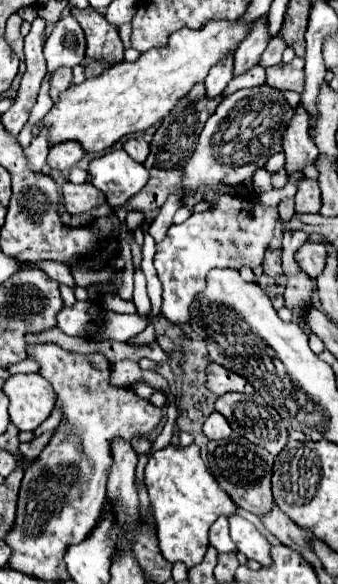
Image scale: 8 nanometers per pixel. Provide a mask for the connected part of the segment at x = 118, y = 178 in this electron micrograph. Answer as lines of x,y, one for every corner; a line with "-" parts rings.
112,150
112,152
106,152
104,156
98,156
98,158
94,158
92,162
90,162
90,168
88,168
88,172
90,172
90,182
98,188
98,190
102,190
104,194
106,194
106,202
116,210
116,216
120,218
120,222
122,222
122,228
120,228
120,238
124,238
124,240
128,240
130,244
132,244
132,256
134,256
134,264
140,268
140,264
142,264
142,254
140,254
140,248
136,246
136,242
134,242
134,238
130,236
130,234
126,234
126,226
124,226
124,218
126,218
126,210
124,210
124,202
128,200
128,198
132,198
132,194
136,194
140,188
144,188
144,182
148,180
148,170
144,168
144,164
140,164
140,162
134,162
124,150

